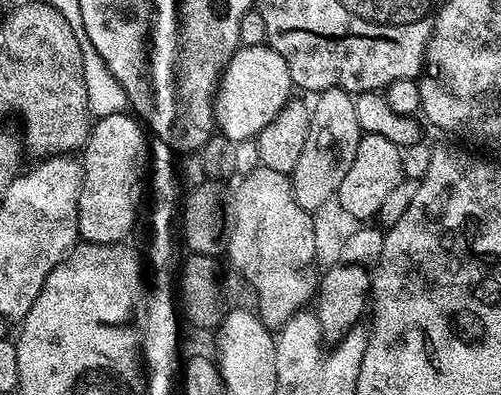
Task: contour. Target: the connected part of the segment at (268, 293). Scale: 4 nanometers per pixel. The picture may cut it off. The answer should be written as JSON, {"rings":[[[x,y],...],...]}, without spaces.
{"rings":[[[261,166],[239,177],[238,183],[232,201],[234,230],[226,260],[258,290],[258,315],[269,328],[276,330],[294,313],[307,309],[318,292],[313,213],[298,206],[287,172]]]}

